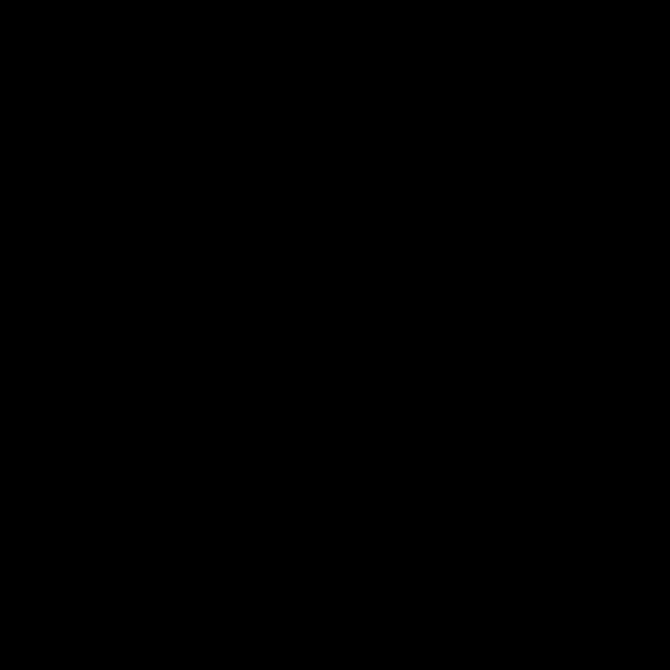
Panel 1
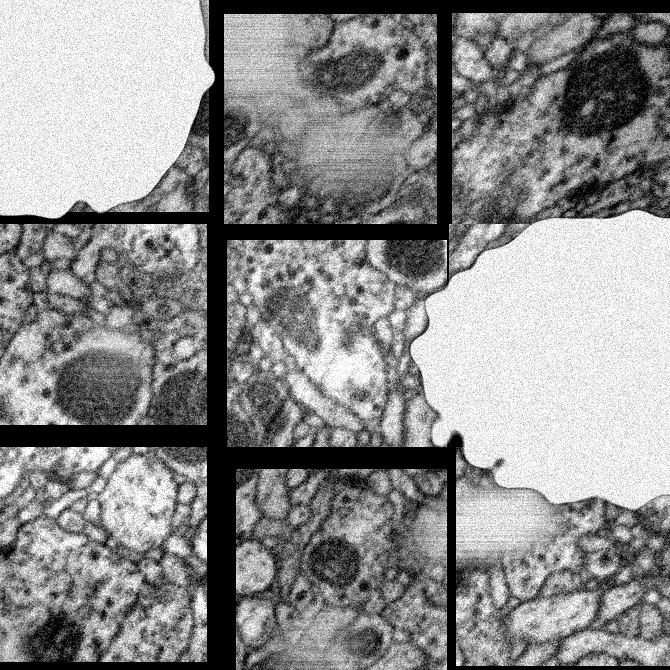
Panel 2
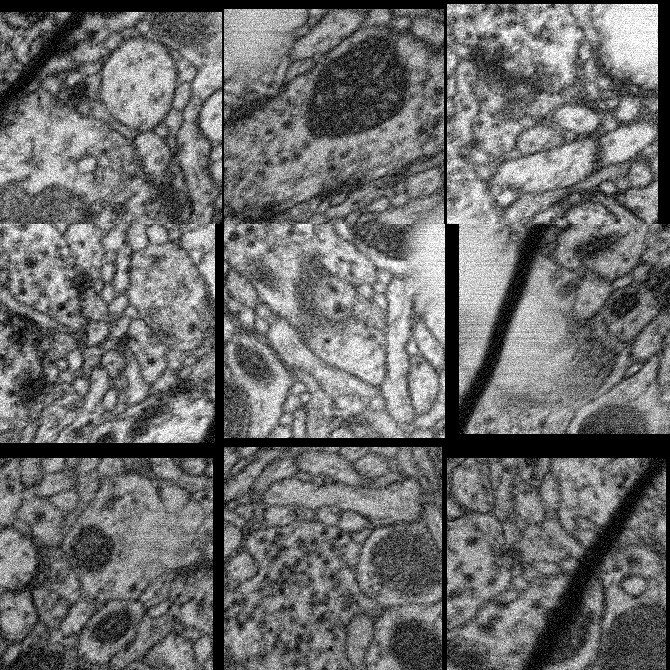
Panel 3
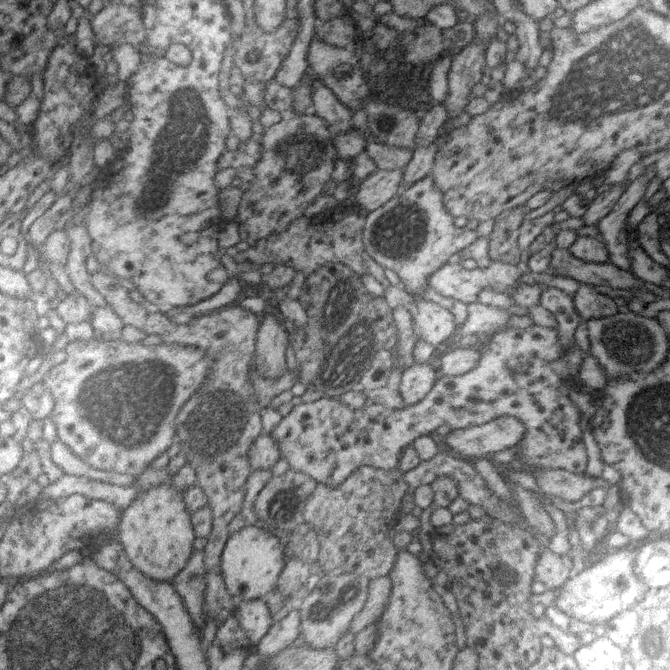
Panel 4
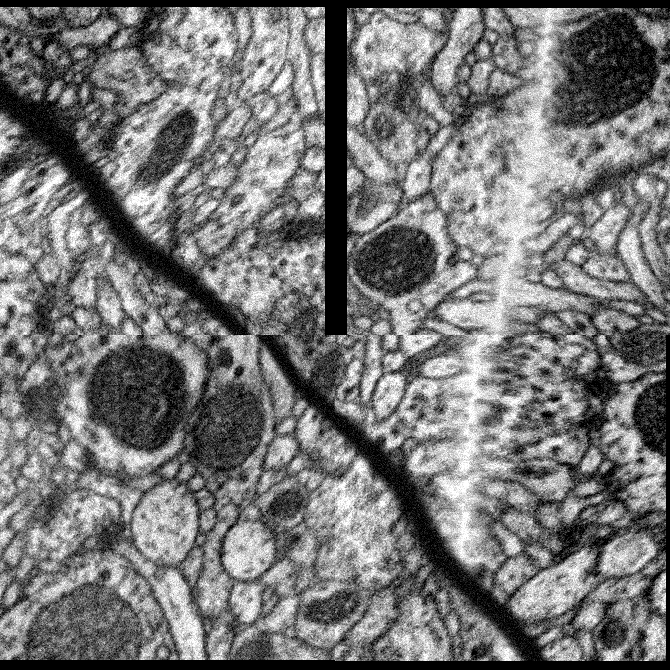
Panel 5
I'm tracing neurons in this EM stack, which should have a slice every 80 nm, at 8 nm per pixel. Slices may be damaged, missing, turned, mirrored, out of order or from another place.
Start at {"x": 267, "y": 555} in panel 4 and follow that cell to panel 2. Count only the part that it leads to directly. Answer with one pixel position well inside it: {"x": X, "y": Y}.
{"x": 250, "y": 568}

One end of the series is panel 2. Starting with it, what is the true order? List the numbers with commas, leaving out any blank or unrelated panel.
2, 3, 5, 4

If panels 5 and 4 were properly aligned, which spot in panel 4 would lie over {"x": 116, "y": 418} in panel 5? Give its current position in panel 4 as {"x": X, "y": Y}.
{"x": 99, "y": 423}

